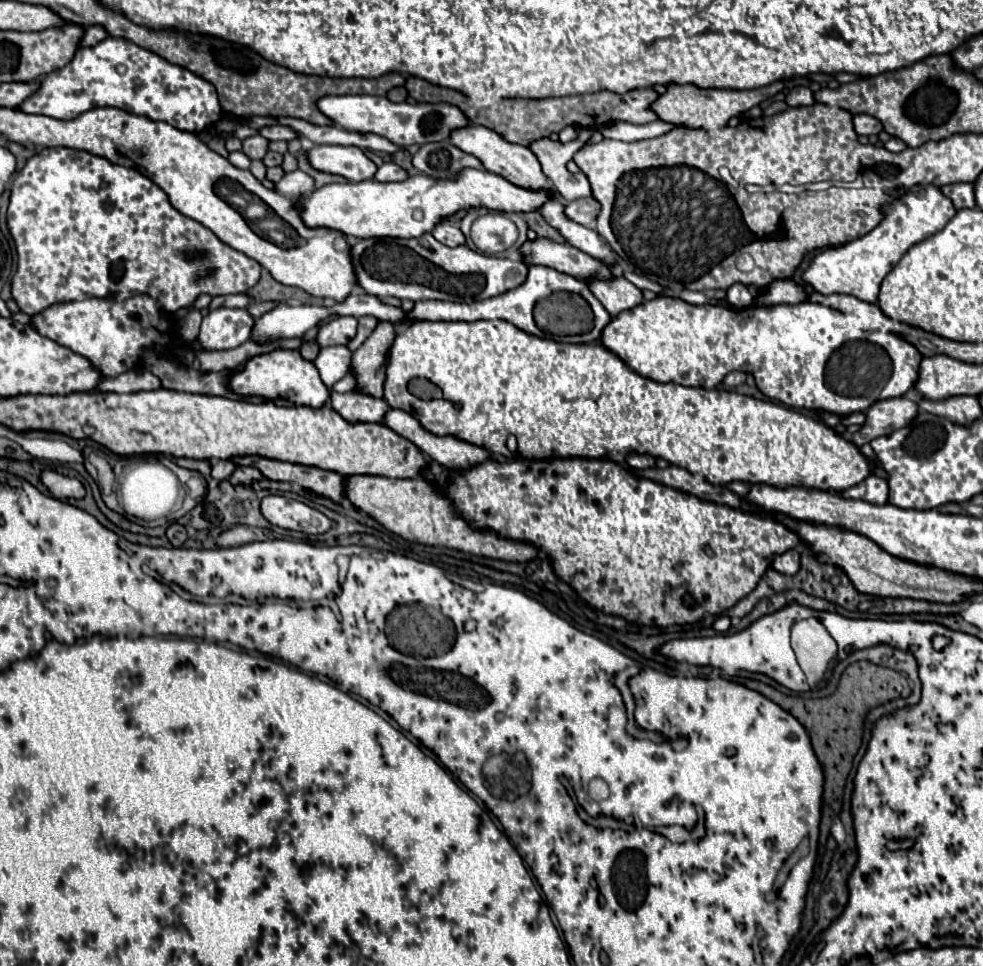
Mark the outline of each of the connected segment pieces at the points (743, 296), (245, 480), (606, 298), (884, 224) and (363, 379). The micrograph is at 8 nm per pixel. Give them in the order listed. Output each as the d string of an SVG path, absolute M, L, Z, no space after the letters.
M732 285L726 291L726 301L734 309L744 309L744 307L750 307L754 303L754 297L752 297L752 293L750 293L748 287L744 287L744 285Z
M238 467L232 477L230 477L230 483L232 485L252 485L254 481L260 481L262 475L260 471L256 471L254 467Z
M616 277L616 283L588 283L588 287L612 317L640 305L644 299L642 291L624 277Z
M916 185L908 189L900 199L882 207L882 221L864 237L858 237L840 247L828 247L816 253L802 273L802 279L822 295L848 293L862 301L876 303L882 279L902 259L902 255L916 243L944 229L944 225L956 215L952 201L934 185Z
M380 321L372 335L352 353L352 375L356 377L356 389L360 393L382 397L384 371L394 335L394 325L388 321Z

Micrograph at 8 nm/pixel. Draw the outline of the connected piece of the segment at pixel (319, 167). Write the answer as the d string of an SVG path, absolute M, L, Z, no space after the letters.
M314 145L308 149L308 161L316 171L342 175L354 183L372 179L376 173L376 165L358 147Z

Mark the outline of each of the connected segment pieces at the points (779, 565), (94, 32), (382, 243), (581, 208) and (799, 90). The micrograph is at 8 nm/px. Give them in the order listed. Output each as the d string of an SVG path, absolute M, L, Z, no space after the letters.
M788 549L772 561L772 569L784 575L794 575L800 569L800 553L796 549Z
M86 27L84 29L84 35L80 39L80 47L90 47L90 45L96 45L100 43L102 39L106 39L108 33L104 27Z
M424 233L418 239L358 239L350 249L350 259L354 265L354 273L356 273L356 283L358 283L358 287L364 289L364 293L374 295L374 297L392 295L392 297L410 299L410 301L442 299L442 301L472 303L472 301L488 299L488 297L504 293L504 291L516 289L528 277L528 265L522 259L512 261L508 257L482 255L482 253L468 249L466 245L450 249L450 247L442 245L440 241L436 241L430 233Z
M584 197L584 199L576 199L570 201L568 205L568 217L580 225L586 227L594 227L596 225L596 217L600 213L600 203L594 197Z
M794 87L788 95L786 95L786 103L790 107L800 107L800 105L812 105L814 103L814 95L808 87Z

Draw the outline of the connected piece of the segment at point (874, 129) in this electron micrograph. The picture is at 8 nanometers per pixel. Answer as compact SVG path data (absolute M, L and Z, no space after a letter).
M860 113L860 115L854 115L854 129L858 135L878 135L882 131L882 123L872 117L872 115L866 115L866 113Z

